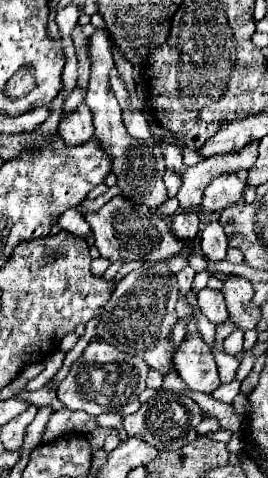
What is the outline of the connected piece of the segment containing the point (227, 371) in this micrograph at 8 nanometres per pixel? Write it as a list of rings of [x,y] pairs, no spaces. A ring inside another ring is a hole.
[[[214,348],[214,356],[216,356],[216,362],[218,362],[218,370],[220,370],[220,380],[224,384],[228,382],[234,382],[236,380],[236,370],[238,370],[238,360],[234,356],[228,356],[226,352],[218,352]]]

